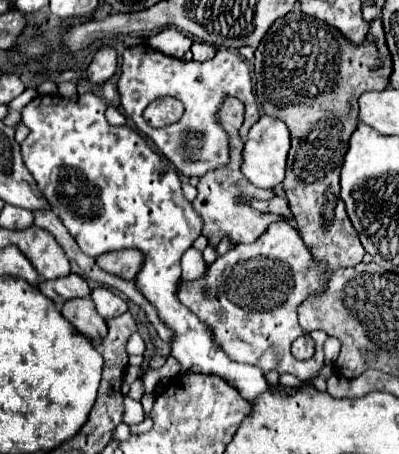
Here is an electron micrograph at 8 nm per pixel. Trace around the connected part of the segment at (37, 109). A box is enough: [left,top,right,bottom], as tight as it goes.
[21,94,267,400]

